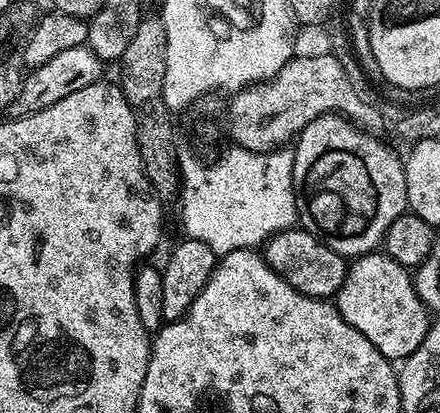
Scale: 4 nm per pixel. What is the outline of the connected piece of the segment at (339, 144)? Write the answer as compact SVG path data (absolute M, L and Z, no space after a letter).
M327 112L299 131L293 144L298 223L344 258L366 256L384 243L389 226L408 211L403 160L345 116Z

